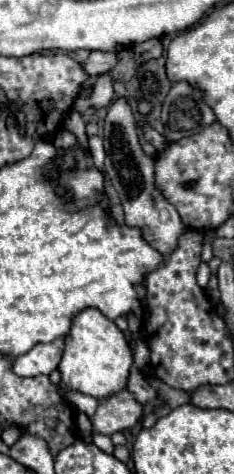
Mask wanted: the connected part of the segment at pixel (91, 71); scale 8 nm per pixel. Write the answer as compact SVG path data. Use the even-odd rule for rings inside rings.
M90 52L88 60L80 64L88 76L100 76L116 66L116 56L112 52Z

